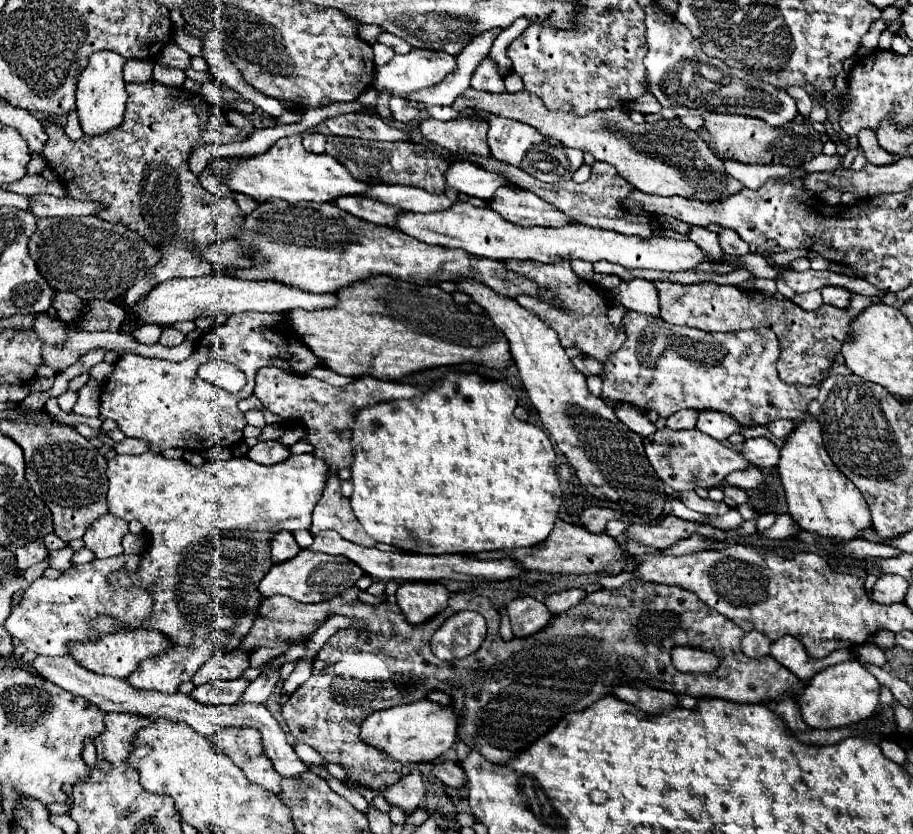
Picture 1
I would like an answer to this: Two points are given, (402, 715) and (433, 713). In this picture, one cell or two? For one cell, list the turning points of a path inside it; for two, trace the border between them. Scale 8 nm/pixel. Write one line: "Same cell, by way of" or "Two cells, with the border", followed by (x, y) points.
Same cell, by way of (431, 721)

